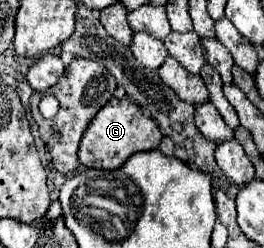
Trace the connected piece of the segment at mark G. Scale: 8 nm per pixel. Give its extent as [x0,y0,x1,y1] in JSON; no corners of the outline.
[79,97,163,171]

